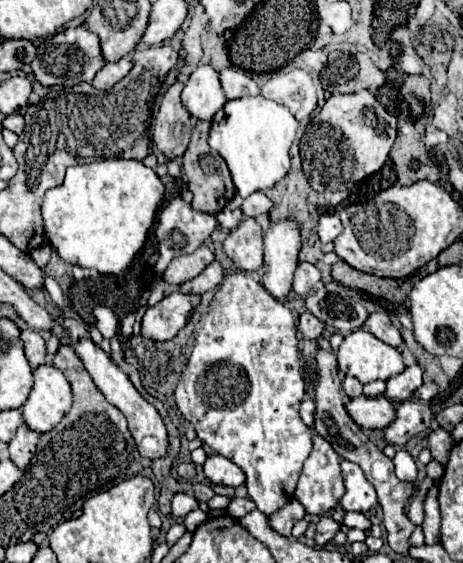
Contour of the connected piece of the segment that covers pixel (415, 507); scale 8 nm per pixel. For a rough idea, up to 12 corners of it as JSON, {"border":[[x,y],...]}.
{"border":[[430,478],[411,498],[407,516],[420,526],[424,520],[424,492]]}

